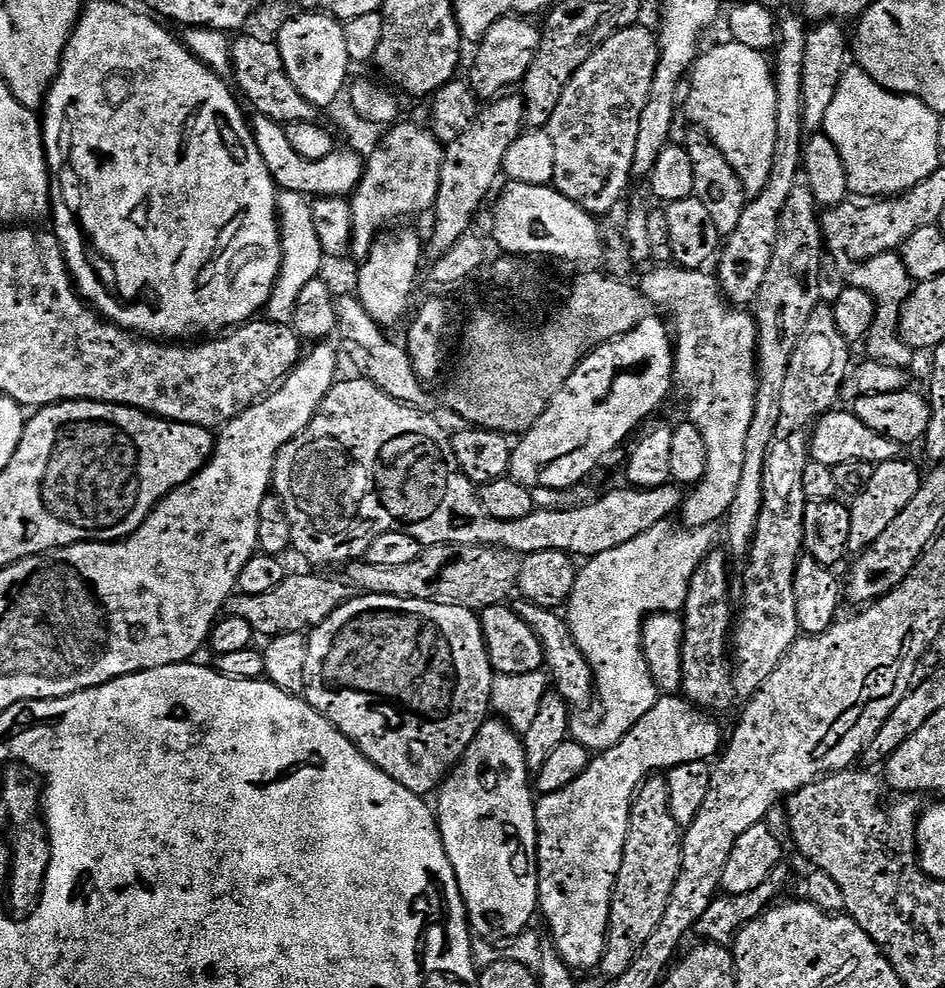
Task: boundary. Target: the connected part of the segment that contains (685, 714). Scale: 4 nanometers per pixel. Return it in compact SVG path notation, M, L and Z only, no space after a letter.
M661 695L656 705L613 748L593 755L585 772L574 782L570 782L566 790L539 797L536 805L536 859L540 862L538 912L541 917L544 915L544 920L548 923L547 935L569 968L599 969L606 946L612 891L616 885L616 875L622 866L628 819L636 789L649 776L661 770L682 766L686 762L711 761L722 748L720 728L711 718L713 719L705 709L697 708L684 699L683 695Z

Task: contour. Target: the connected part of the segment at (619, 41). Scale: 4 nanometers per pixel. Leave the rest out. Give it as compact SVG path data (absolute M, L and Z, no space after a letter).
M633 26L618 30L570 78L558 106L550 118L546 131L554 142L554 178L551 187L557 188L570 202L578 202L593 216L603 218L624 196L628 180L633 179L634 145L638 142L638 122L642 122L642 110L646 110L646 98L650 98L650 86L654 86L654 74L660 57L660 45L655 31Z

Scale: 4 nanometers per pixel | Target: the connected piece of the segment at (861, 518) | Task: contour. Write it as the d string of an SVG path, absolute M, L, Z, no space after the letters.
M907 458L891 460L875 465L872 469L872 477L859 489L856 501L850 504L850 542L849 553L859 554L865 548L870 547L888 527L902 510L918 494L922 472L919 472Z

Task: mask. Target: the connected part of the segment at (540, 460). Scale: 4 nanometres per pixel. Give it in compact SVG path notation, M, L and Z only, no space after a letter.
M652 314L645 315L644 319L641 320L636 328L627 332L624 336L619 336L616 340L611 340L602 346L598 346L593 352L585 356L584 361L574 370L574 374L570 374L570 378L566 378L566 382L558 390L558 394L554 394L554 398L546 406L546 410L538 418L538 422L534 422L534 426L529 432L525 432L519 437L520 445L517 443L512 450L511 479L516 480L522 486L530 489L534 487L550 487L569 490L568 488L574 487L575 484L582 483L667 398L668 391L674 388L674 344L670 339L669 325L667 323L665 324L658 317L652 316Z

